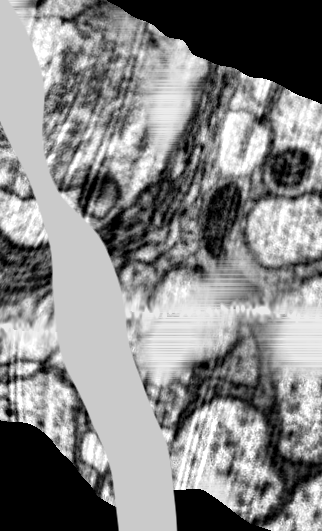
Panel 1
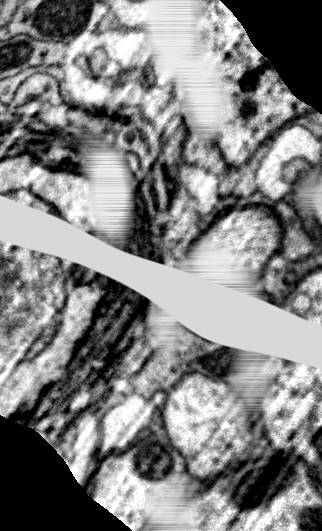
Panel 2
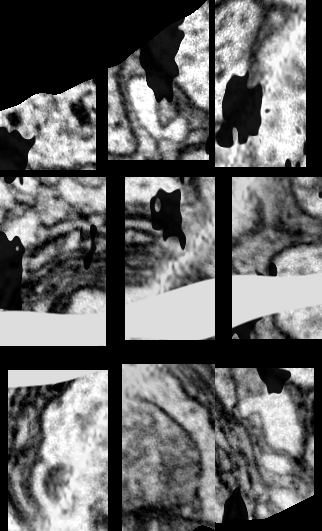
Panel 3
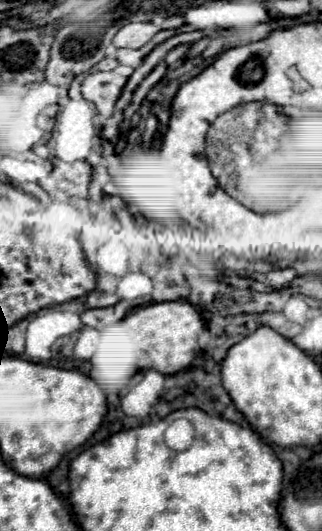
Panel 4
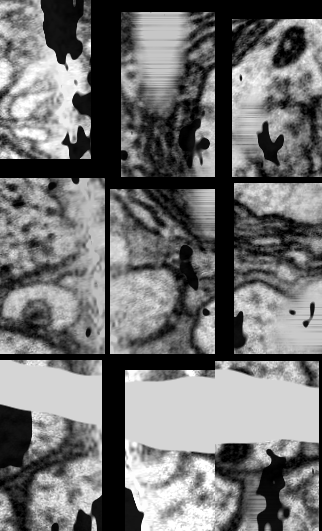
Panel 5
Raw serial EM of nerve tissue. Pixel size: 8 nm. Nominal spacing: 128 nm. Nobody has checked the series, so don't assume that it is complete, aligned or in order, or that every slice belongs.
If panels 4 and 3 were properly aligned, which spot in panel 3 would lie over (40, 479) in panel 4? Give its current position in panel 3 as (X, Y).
(263, 8)

